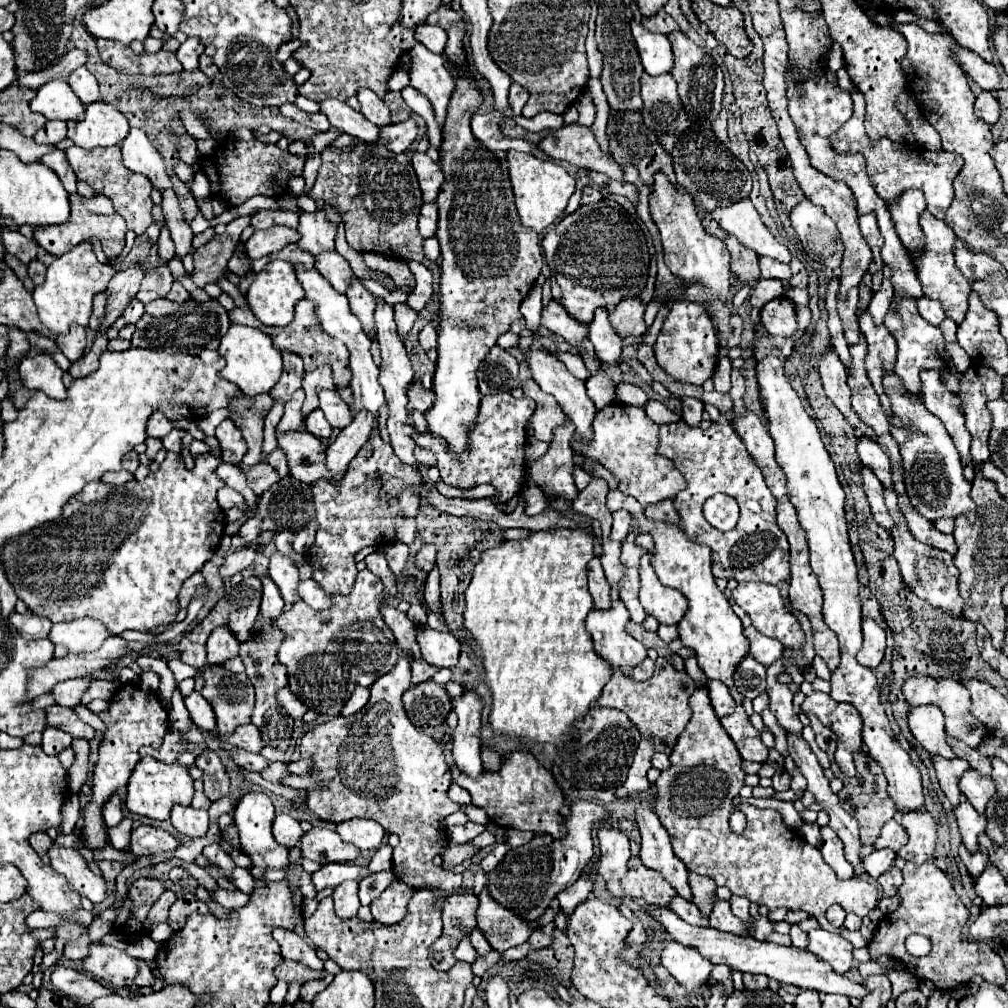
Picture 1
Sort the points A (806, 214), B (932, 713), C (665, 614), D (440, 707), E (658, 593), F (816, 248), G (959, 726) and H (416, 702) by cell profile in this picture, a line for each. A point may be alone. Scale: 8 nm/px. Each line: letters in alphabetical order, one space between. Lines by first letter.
A F
B
C E
D H
G

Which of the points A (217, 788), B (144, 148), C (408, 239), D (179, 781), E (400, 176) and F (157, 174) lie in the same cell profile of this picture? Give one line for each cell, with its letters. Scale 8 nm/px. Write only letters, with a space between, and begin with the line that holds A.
A
B F
C E
D

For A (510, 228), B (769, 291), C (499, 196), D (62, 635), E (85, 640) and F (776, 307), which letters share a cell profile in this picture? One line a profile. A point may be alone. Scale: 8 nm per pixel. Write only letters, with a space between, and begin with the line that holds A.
A C
B
D E
F

